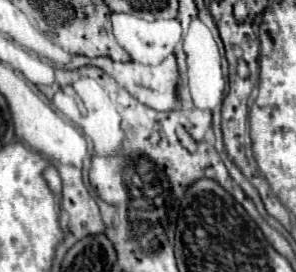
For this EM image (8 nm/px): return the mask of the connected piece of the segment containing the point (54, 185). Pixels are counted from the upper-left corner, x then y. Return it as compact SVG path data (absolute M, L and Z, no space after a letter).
M47 166L43 176L45 176L45 180L47 180L49 188L53 190L53 194L55 194L55 196L59 196L59 194L61 194L61 178L59 178L59 174L57 174L55 166Z

